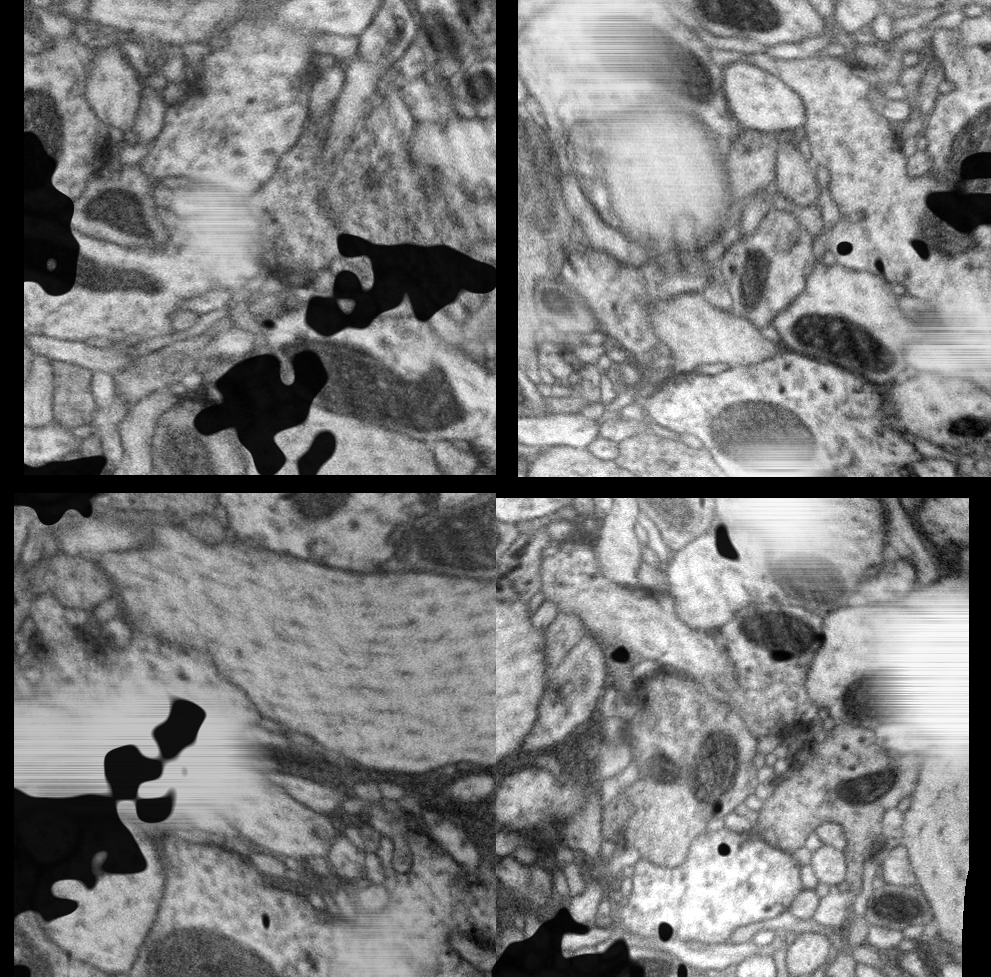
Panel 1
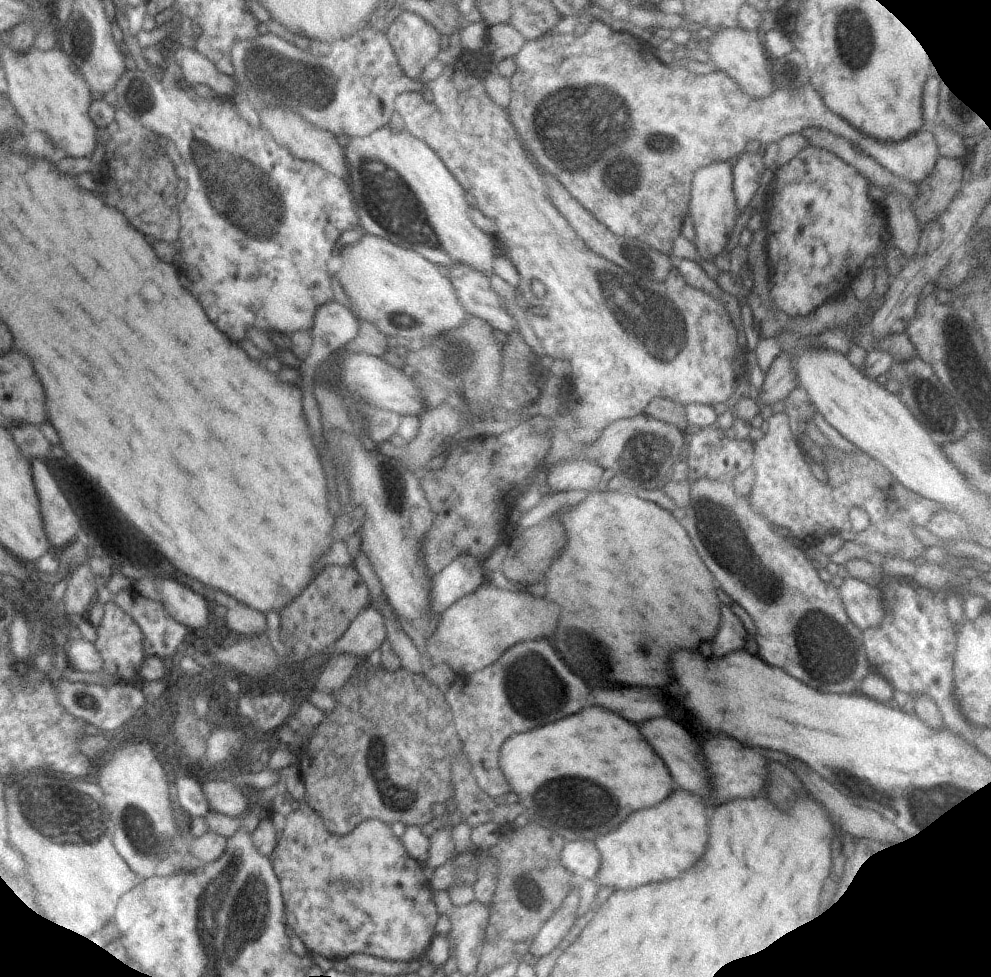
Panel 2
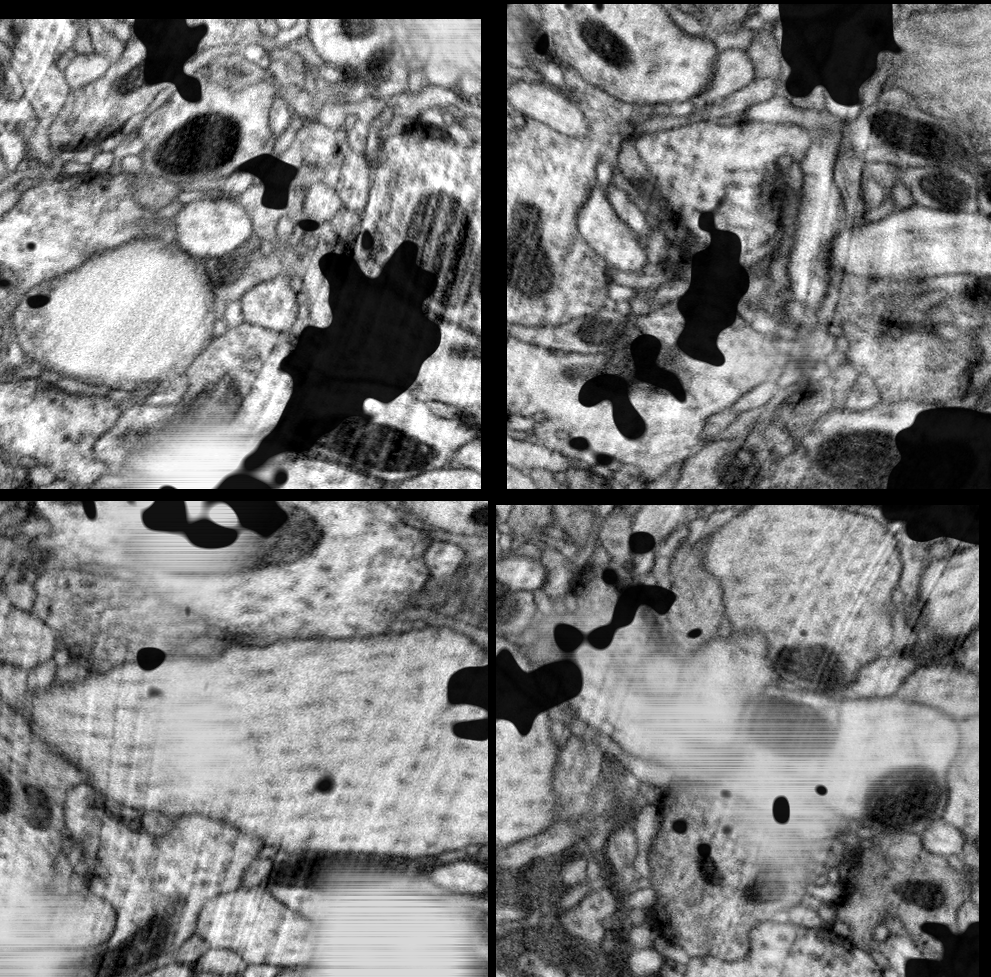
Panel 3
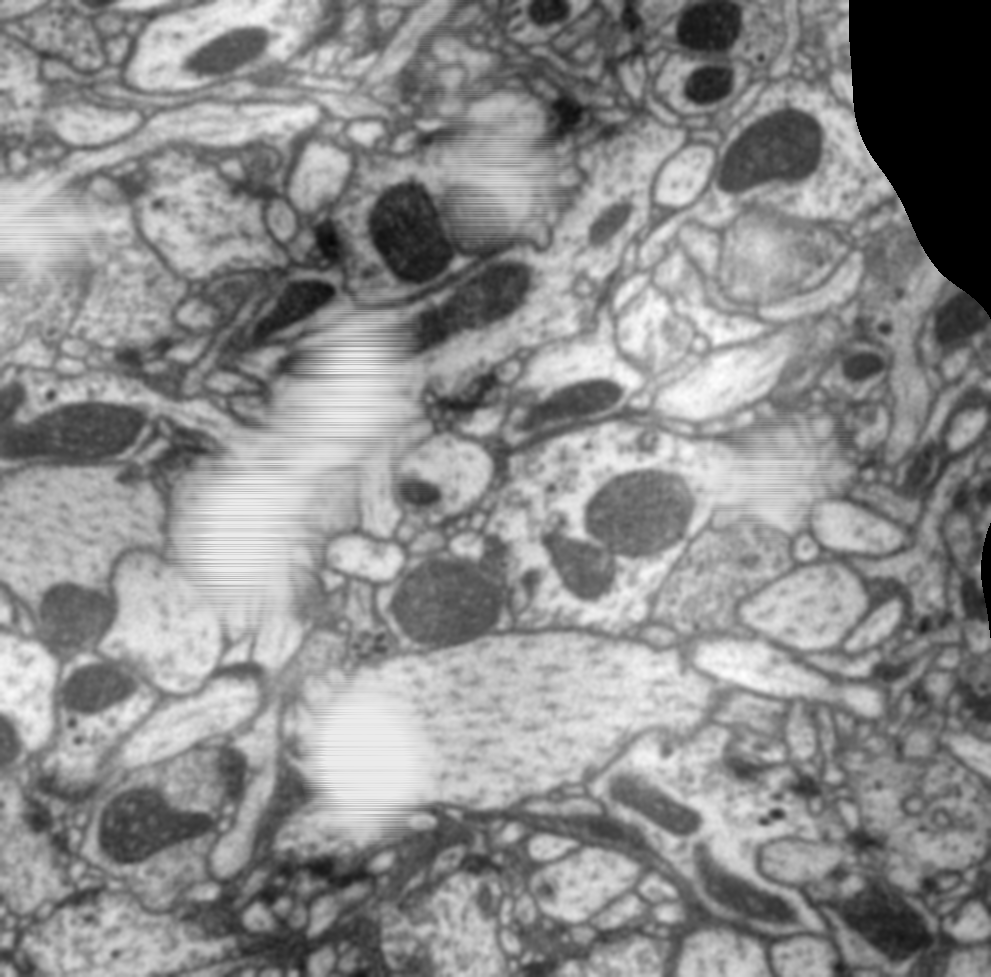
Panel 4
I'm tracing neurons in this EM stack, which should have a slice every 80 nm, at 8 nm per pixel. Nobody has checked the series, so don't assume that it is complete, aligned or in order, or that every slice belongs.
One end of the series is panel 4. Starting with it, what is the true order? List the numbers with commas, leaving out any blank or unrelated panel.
4, 1, 3, 2

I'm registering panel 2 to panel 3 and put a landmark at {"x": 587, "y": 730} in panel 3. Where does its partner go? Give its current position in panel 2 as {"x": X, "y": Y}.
{"x": 371, "y": 573}

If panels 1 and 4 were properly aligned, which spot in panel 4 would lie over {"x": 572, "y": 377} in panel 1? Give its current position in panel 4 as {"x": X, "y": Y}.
{"x": 852, "y": 447}

